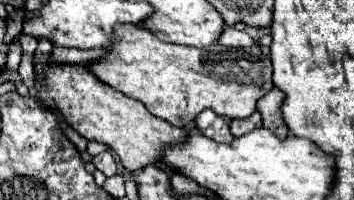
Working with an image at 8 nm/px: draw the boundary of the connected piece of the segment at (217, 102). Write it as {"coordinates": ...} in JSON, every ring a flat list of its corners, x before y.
{"coordinates":[[119,25,115,29,115,37,117,41,111,45,109,53,97,59,95,65,91,65,91,73,107,85,115,87,117,91,125,93,127,97,141,101,153,115,169,121,175,127,191,125,193,117,205,109,211,109,221,117,229,119,249,117,251,113,255,113,257,99,263,97,263,85,273,85,271,61,267,55,261,53,259,45,253,45,249,49,225,49,221,45,197,49,189,45,163,43,151,31,137,25]]}

